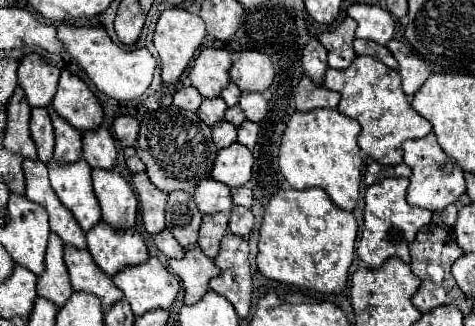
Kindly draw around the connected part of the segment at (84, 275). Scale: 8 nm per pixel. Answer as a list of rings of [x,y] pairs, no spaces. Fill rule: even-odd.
[[[64,247],[64,261],[74,291],[94,293],[102,301],[104,309],[124,297],[122,291],[118,291],[118,287],[114,285],[114,281],[108,275],[102,275],[102,271],[98,271],[98,265],[94,263],[94,259],[90,259],[90,253],[86,249]]]

